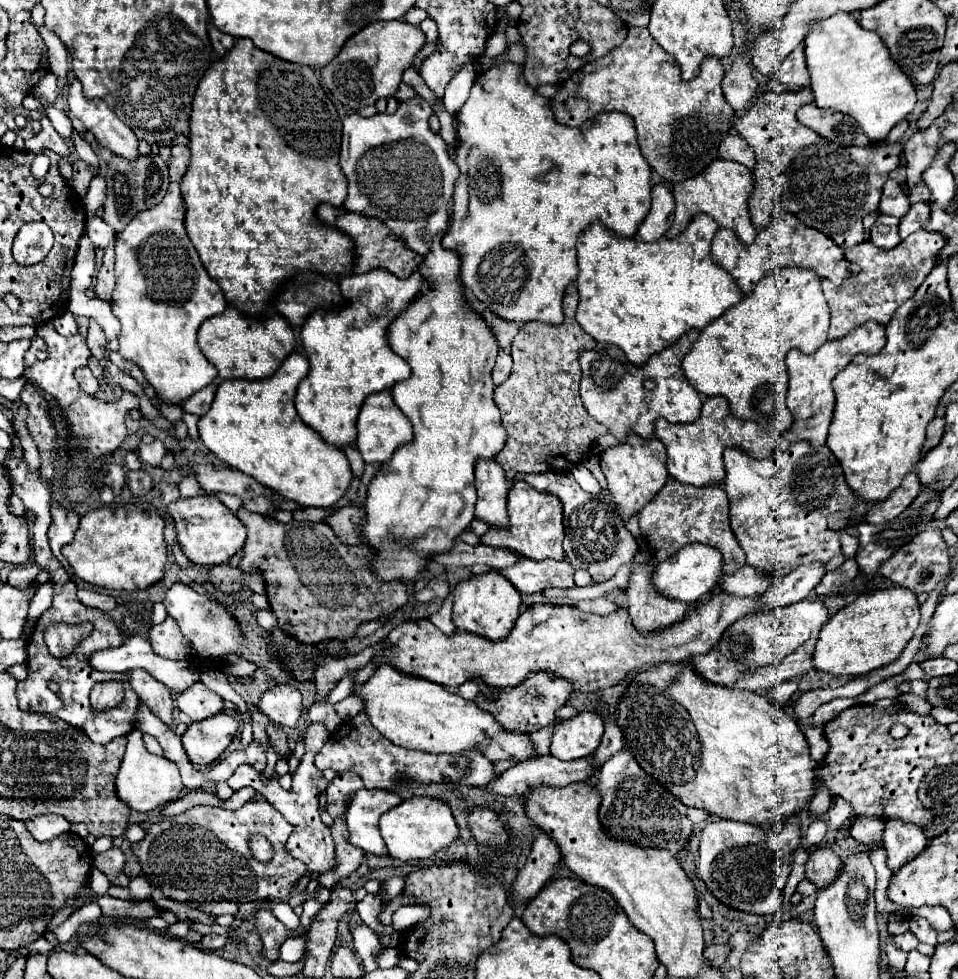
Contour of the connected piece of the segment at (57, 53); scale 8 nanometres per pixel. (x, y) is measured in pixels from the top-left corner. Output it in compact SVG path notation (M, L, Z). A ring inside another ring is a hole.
M42 27L40 35L44 39L44 43L48 45L48 57L50 57L50 71L58 77L58 79L66 79L68 75L68 51L64 47L64 43L60 41L60 37L56 37L56 33L52 33L50 29Z

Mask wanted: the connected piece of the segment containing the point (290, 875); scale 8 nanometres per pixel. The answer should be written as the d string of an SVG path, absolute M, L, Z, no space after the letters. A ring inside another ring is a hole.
M264 797L250 799L242 809L228 811L222 807L208 807L208 805L196 805L182 815L162 819L160 823L150 825L146 837L132 845L134 855L144 867L144 875L150 881L150 885L160 887L162 893L170 899L178 901L190 901L190 903L212 903L212 901L260 901L260 899L282 899L286 901L290 897L292 887L296 881L306 873L306 865L302 861L296 861L288 849L286 841L292 833L292 825L284 821L282 813L272 809ZM252 835L264 835L272 849L274 857L266 863L258 861L250 851L250 837Z

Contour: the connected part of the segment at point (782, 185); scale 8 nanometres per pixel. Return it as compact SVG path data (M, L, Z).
M810 87L762 93L756 103L734 121L736 133L746 139L756 155L756 165L752 169L754 189L748 197L750 217L756 229L764 229L772 223L772 213L776 209L786 209L804 225L828 235L836 245L852 247L866 239L862 219L878 211L880 189L888 173L898 167L902 147L900 143L874 143L874 147L870 145L864 149L832 145L796 119L796 111L810 101Z

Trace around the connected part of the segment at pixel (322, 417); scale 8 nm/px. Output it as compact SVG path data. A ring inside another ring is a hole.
M382 267L370 269L362 275L346 275L340 281L340 293L346 301L346 307L340 309L316 309L310 313L310 317L304 321L300 339L306 351L306 357L310 361L310 373L300 381L296 391L296 411L300 419L310 425L314 431L318 431L328 443L342 449L342 445L350 445L356 441L356 417L364 403L364 399L374 391L390 389L396 381L402 381L410 375L410 365L396 355L386 337L386 329L390 321L402 311L402 307L414 299L414 295L420 291L422 281L420 273L414 271L408 279L398 279L396 275L388 273Z

